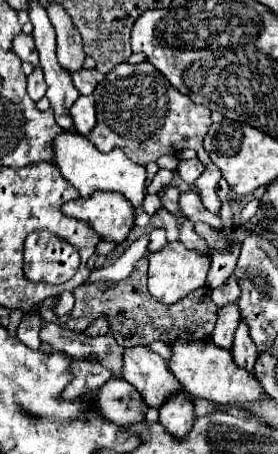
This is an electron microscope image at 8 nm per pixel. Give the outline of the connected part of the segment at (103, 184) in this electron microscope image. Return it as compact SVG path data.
M61 131L53 141L53 165L59 167L61 175L73 183L73 187L81 195L91 195L93 191L119 191L123 193L135 207L137 207L137 225L147 227L149 225L149 215L141 211L141 201L145 197L145 167L129 161L129 157L123 151L111 151L111 153L101 153L85 135L73 133L73 131Z

